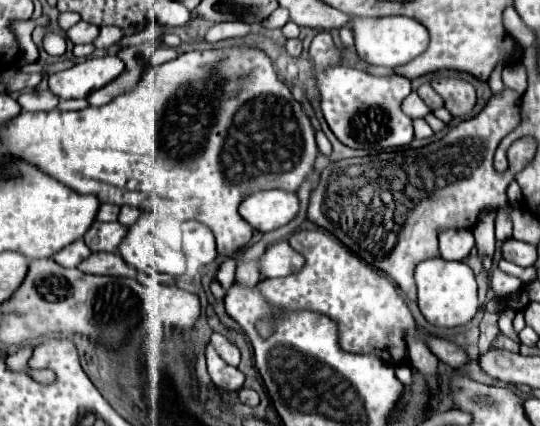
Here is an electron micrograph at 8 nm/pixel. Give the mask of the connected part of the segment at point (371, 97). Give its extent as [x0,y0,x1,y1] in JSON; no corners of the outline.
[309,34,413,150]

